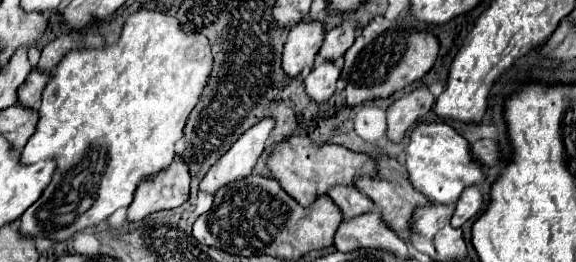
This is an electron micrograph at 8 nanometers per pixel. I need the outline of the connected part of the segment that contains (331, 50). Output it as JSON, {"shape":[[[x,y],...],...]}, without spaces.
{"shape":[[[343,21],[341,25],[337,25],[335,29],[331,29],[325,35],[323,45],[319,49],[319,55],[325,61],[337,61],[339,57],[345,55],[345,51],[353,45],[353,41],[355,41],[355,23]]]}

